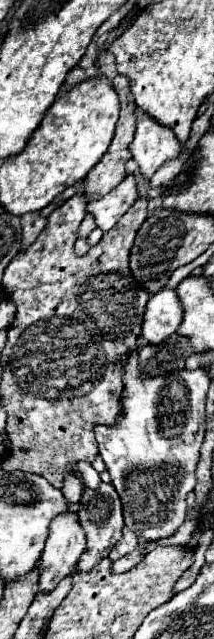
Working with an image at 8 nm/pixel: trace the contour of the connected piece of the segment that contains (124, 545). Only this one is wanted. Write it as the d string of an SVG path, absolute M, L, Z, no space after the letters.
M124 527L124 535L122 535L122 539L118 541L116 549L112 551L112 559L120 559L120 557L132 553L136 547L138 547L138 537L136 537L136 533L130 531L128 527Z

